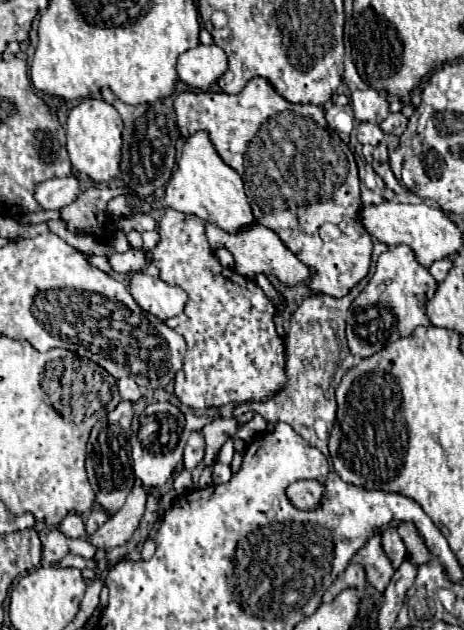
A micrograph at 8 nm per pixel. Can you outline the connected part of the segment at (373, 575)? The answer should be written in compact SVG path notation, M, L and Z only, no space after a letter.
M379 535L371 537L371 541L359 551L359 555L363 557L363 565L365 565L365 571L367 571L367 581L379 593L383 593L385 587L389 585L395 569L393 569L389 557L385 555L385 551L381 547L381 537Z

